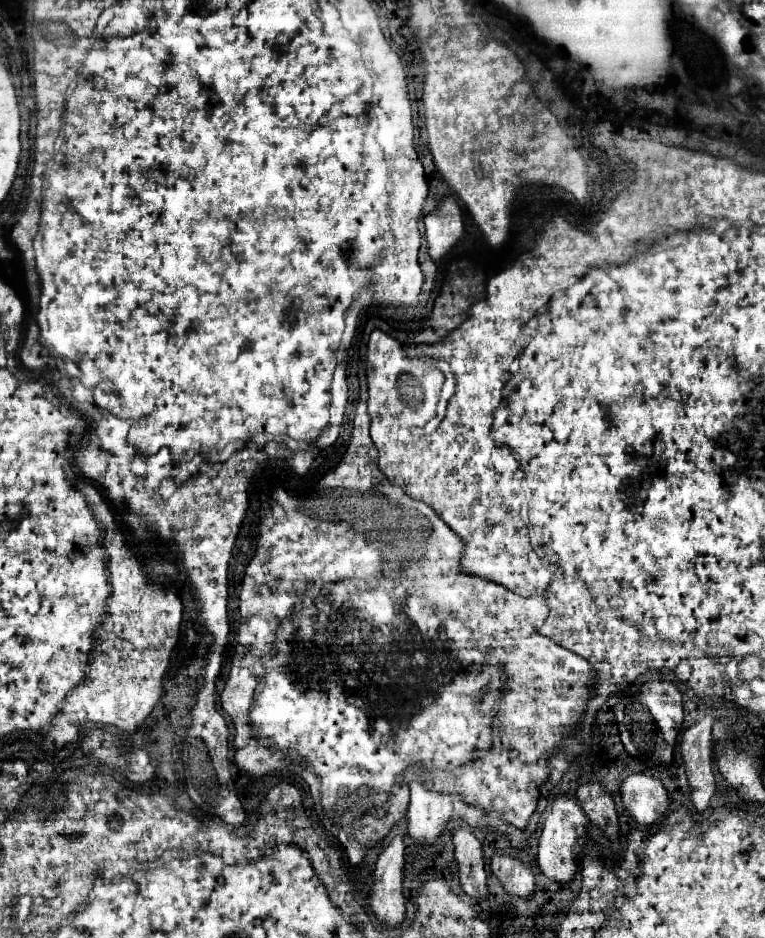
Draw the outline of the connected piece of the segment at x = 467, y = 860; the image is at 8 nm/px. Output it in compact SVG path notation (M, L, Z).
M455 830L453 834L455 844L455 860L459 866L459 884L467 896L487 898L487 882L485 882L485 862L481 842L469 830Z

